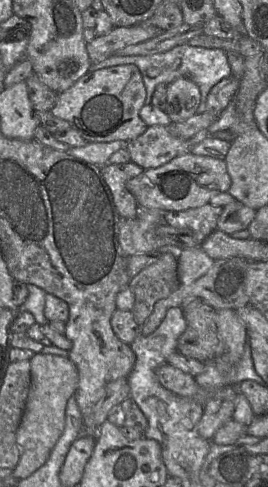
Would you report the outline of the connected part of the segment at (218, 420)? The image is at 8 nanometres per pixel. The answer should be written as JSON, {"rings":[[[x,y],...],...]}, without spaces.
{"rings":[[[211,398],[203,406],[203,415],[198,424],[200,436],[211,441],[217,430],[232,419],[235,398]]]}

